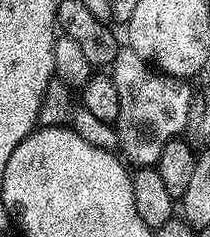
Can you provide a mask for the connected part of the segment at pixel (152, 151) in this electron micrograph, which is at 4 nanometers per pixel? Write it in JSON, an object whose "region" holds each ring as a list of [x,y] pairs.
{"region":[[[120,57],[109,74],[119,97],[118,125],[129,130],[136,148],[147,150],[147,158],[151,161],[148,163],[155,164],[158,163],[165,144],[182,135],[179,133],[186,128],[187,117],[191,114],[191,94],[187,91],[186,83],[179,83],[153,70],[152,73],[146,66],[148,63],[140,57],[128,57]]]}

